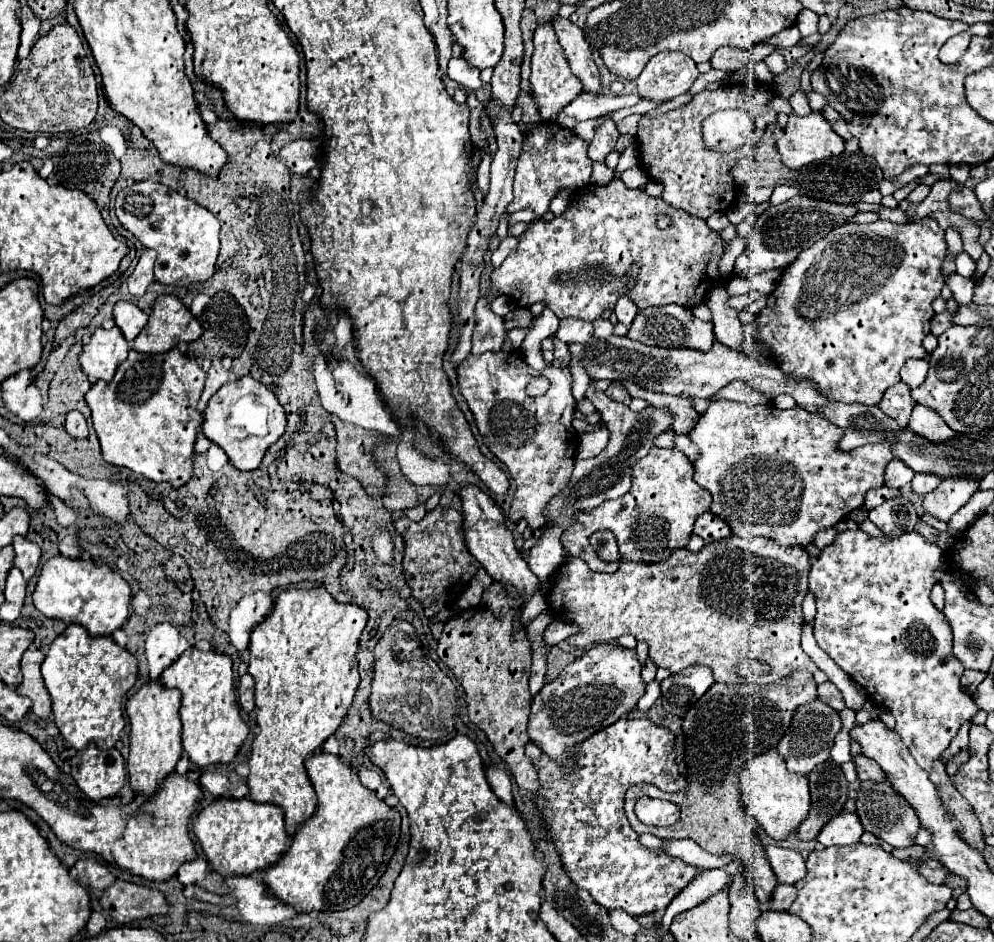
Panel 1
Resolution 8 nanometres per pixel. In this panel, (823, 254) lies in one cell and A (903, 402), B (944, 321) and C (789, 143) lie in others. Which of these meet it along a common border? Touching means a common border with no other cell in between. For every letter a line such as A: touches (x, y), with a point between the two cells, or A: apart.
A: touches (886, 390)
B: touches (929, 322)
C: apart

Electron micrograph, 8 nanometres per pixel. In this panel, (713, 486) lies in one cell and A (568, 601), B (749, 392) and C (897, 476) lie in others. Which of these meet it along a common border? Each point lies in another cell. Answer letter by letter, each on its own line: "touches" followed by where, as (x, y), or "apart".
A: touches (769, 538)
B: touches (742, 401)
C: touches (884, 471)

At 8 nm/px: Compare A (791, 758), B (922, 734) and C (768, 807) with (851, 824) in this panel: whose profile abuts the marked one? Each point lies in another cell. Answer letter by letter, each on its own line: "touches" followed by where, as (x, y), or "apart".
A: apart
B: apart
C: apart

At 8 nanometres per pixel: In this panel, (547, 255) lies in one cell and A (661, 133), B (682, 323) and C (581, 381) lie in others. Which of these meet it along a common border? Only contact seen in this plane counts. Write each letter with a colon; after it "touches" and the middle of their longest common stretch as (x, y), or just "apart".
A: touches (681, 209)
B: touches (666, 304)
C: apart

